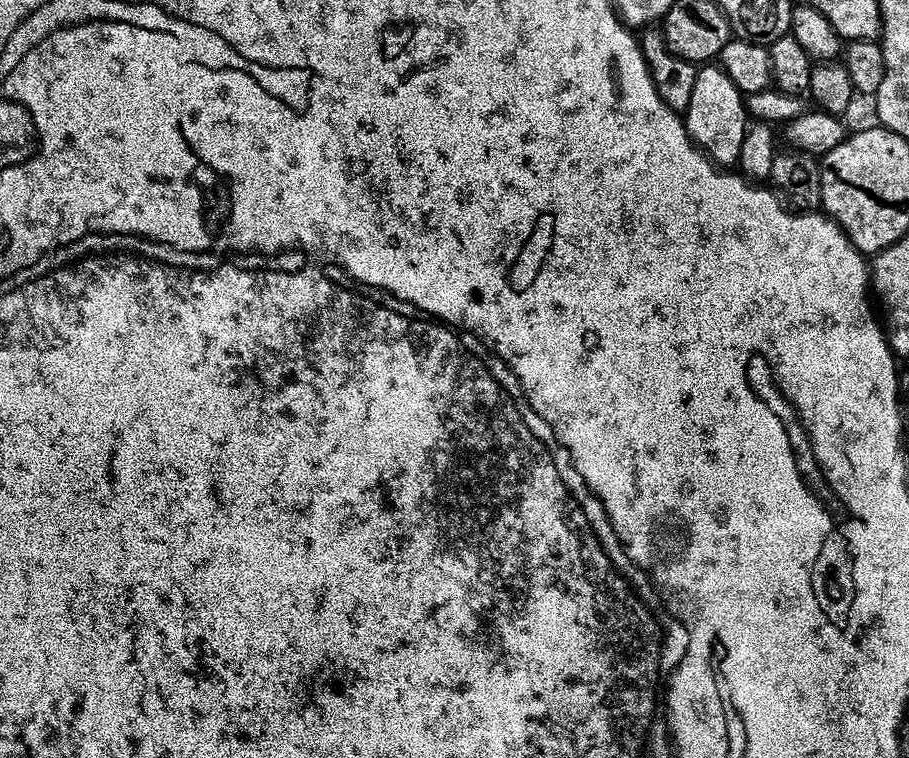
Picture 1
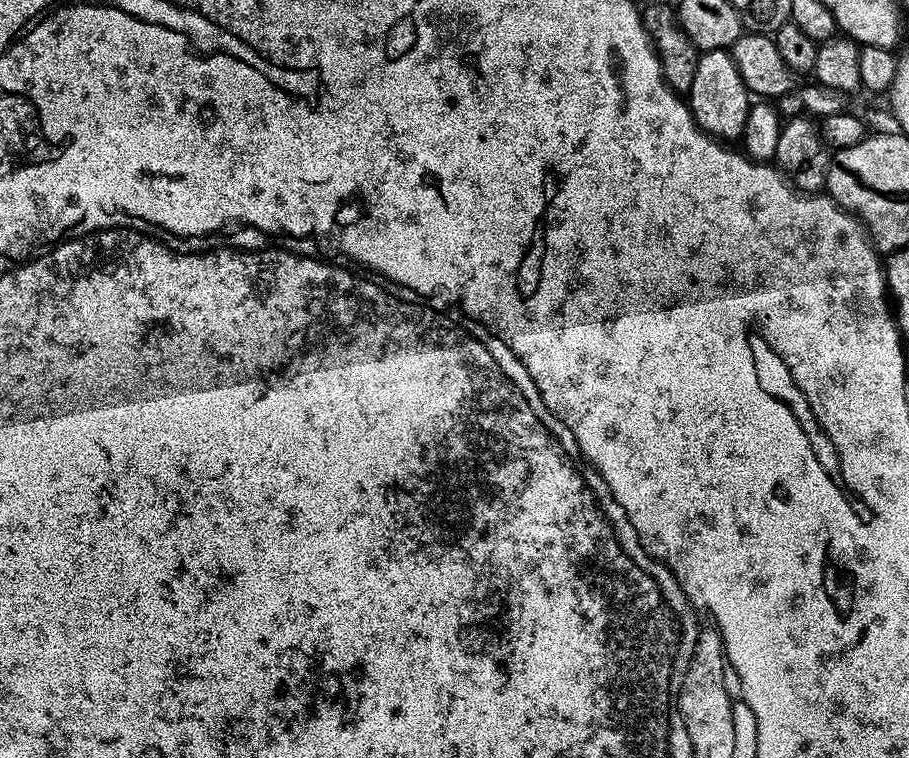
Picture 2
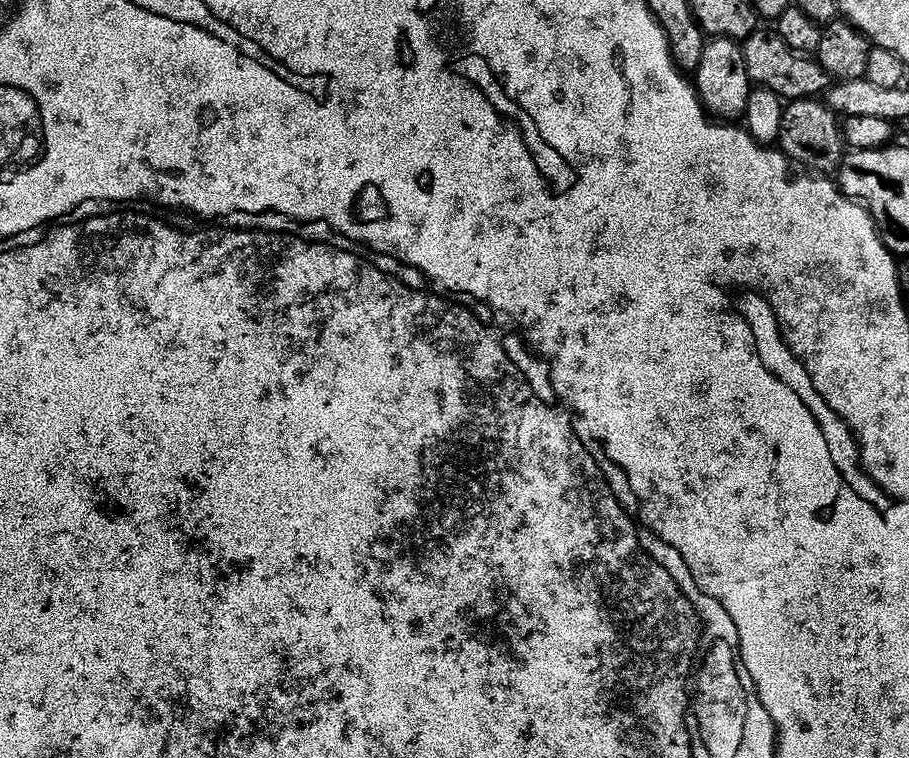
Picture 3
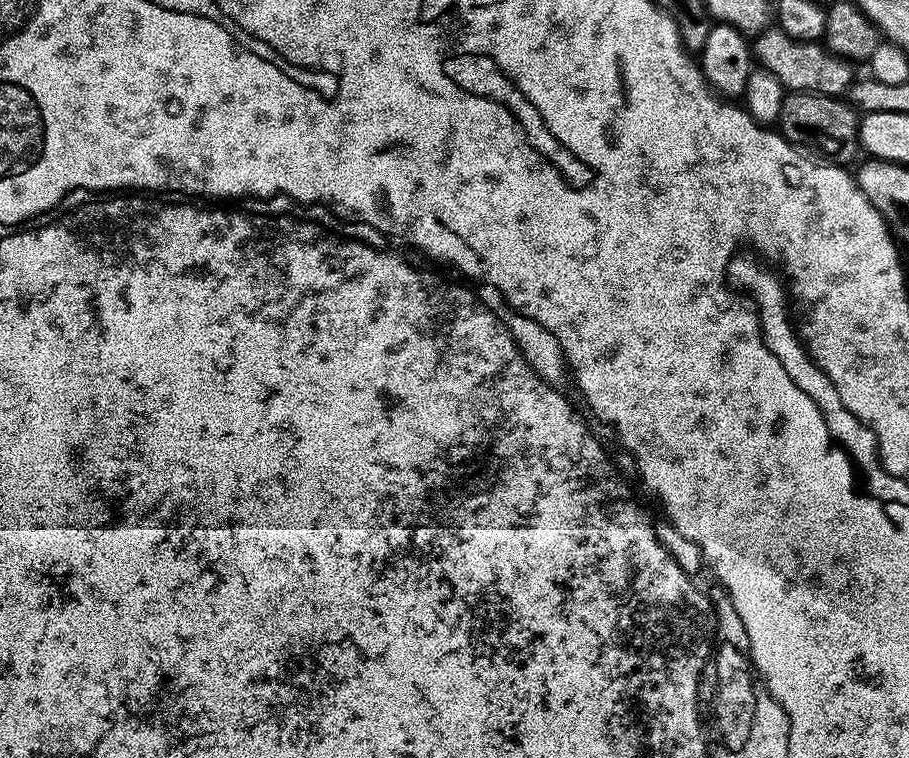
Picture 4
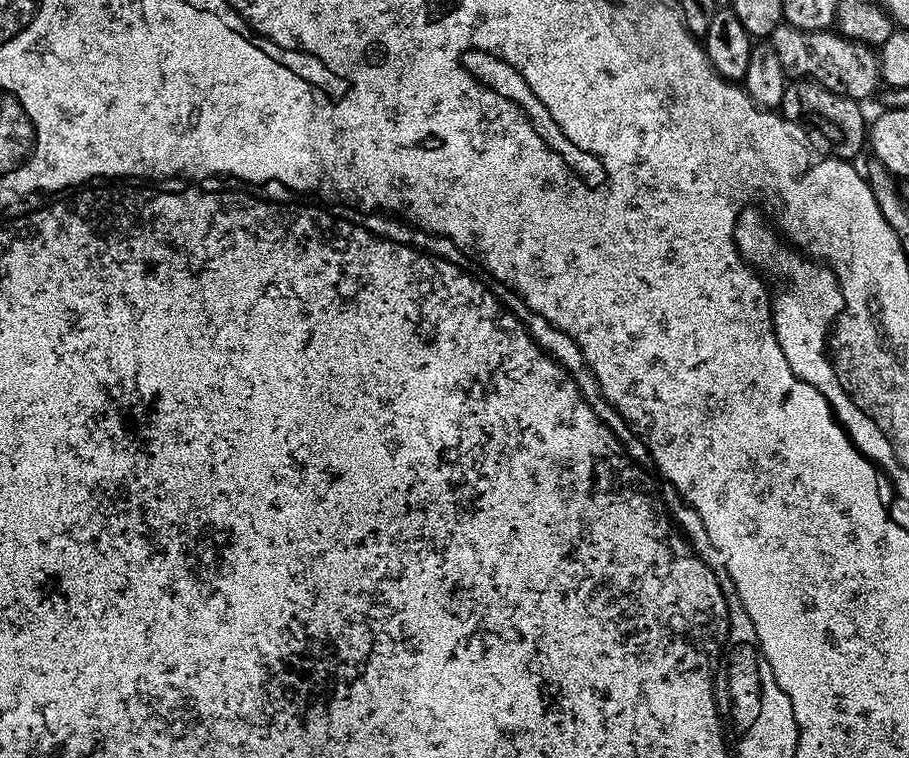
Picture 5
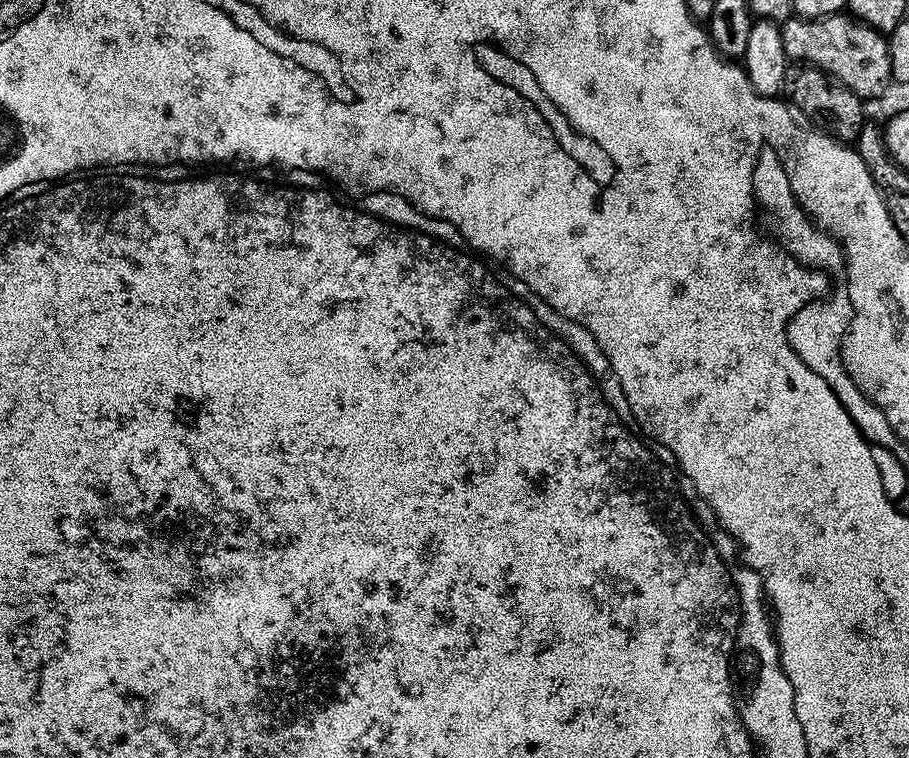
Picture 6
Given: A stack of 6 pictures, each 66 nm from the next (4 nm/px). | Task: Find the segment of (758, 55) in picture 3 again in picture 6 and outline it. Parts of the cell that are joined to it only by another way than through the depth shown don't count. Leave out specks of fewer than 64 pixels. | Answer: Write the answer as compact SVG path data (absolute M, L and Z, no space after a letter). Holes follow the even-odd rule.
M793 14L789 20L780 24L780 33L782 34L782 50L786 50L789 61L812 64L815 68L821 68L826 75L837 80L839 84L846 85L851 92L858 94L865 102L878 99L887 90L888 84L893 83L887 35L866 26L860 20L852 19L851 15L837 14L823 16L817 20L804 20L801 16Z

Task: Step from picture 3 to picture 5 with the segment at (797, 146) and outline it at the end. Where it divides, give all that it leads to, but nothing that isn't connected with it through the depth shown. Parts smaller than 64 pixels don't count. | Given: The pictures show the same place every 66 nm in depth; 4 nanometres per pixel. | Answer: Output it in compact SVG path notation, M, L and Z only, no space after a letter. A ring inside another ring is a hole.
M792 78L785 83L785 94L782 96L779 111L785 120L803 133L807 143L811 147L813 144L820 154L852 162L866 148L866 120L864 124L864 112L860 108L863 107L857 101L842 94L834 94L834 90L826 90L826 86L816 80Z

